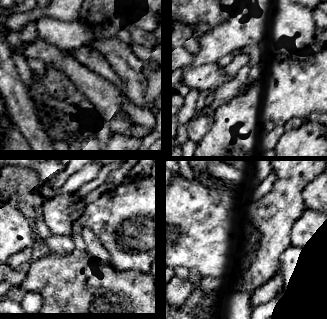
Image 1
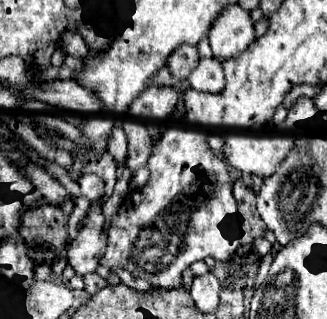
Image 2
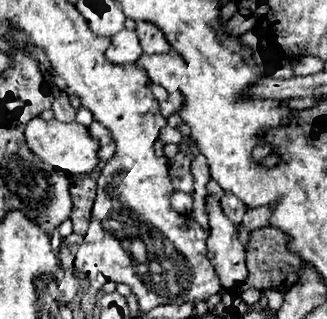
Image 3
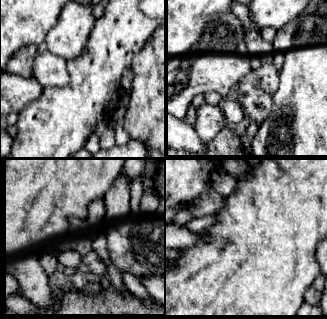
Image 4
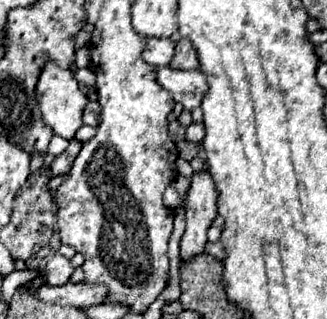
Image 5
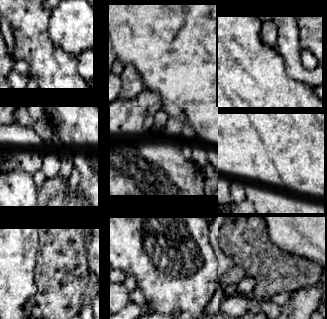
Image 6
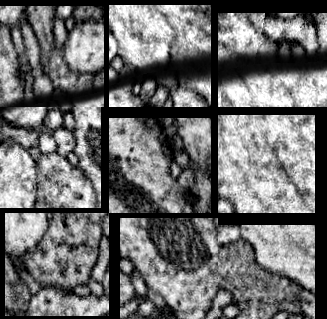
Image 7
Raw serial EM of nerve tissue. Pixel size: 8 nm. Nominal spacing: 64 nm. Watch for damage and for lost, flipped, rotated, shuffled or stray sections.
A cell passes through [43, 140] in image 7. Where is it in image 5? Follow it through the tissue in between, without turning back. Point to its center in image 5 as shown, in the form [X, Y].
[57, 145]

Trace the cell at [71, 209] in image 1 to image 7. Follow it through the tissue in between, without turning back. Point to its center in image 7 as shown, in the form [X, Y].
[192, 123]

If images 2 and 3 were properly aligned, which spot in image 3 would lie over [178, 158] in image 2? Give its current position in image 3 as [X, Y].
[141, 190]

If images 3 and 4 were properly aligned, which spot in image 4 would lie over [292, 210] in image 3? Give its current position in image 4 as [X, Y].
[38, 216]

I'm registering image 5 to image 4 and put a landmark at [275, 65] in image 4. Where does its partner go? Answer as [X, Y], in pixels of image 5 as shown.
[26, 188]

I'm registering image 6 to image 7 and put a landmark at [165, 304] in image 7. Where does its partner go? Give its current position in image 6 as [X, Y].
[157, 314]

